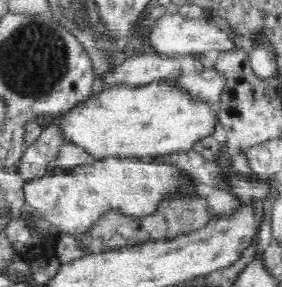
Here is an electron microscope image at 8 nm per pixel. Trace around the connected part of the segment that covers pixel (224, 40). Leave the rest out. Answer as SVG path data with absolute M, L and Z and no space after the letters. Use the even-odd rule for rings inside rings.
M161 18L153 21L153 29L151 29L151 39L149 45L153 47L156 53L165 55L173 54L192 54L201 55L208 53L225 53L225 51L237 51L239 47L235 45L235 39L231 35L229 28L222 22L214 21L161 21Z

